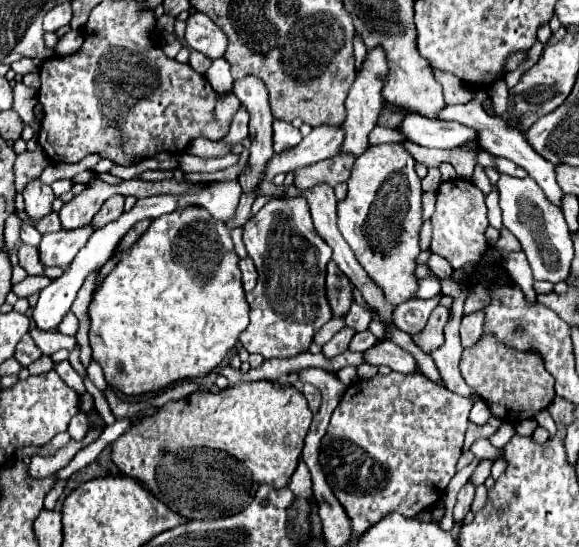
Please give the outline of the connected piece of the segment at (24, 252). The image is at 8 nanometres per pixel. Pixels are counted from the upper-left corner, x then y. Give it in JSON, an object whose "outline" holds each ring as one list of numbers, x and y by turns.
{"outline":[[22,244,18,250,18,264,32,276,32,274,42,274,44,266,40,266,40,256,36,254,34,246]]}

